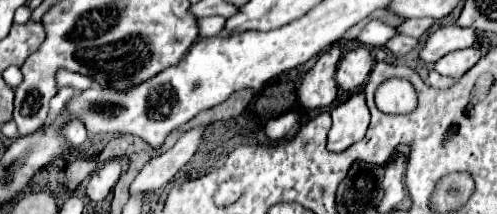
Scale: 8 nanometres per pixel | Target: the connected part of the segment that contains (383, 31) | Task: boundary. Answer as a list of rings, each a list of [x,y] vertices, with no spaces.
[[[373,19],[373,21],[369,21],[369,23],[365,25],[365,29],[359,33],[357,41],[363,43],[363,45],[367,45],[367,47],[383,47],[389,39],[393,39],[393,37],[397,37],[397,35],[399,35],[399,31],[397,31],[395,27],[383,23],[383,21],[379,21],[379,19]]]

